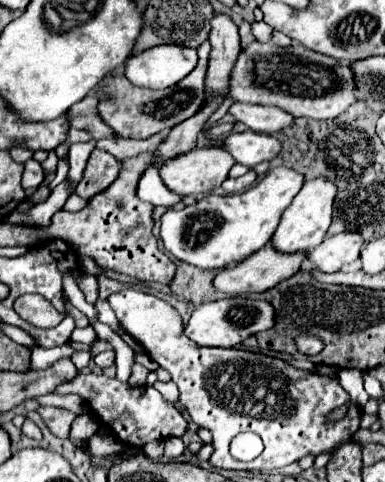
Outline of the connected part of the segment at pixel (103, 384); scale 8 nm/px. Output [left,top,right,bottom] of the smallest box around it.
[55,376,187,448]

